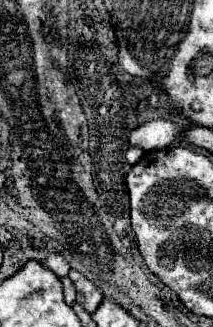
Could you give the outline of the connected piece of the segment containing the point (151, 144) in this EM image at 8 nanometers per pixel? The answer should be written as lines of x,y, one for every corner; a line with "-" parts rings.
156,119
156,121
150,121
150,123
138,125
130,135
130,145
138,145
144,151
166,149
166,147
170,147
170,143
174,141
174,137
180,131
182,131
182,127
176,125
174,121

